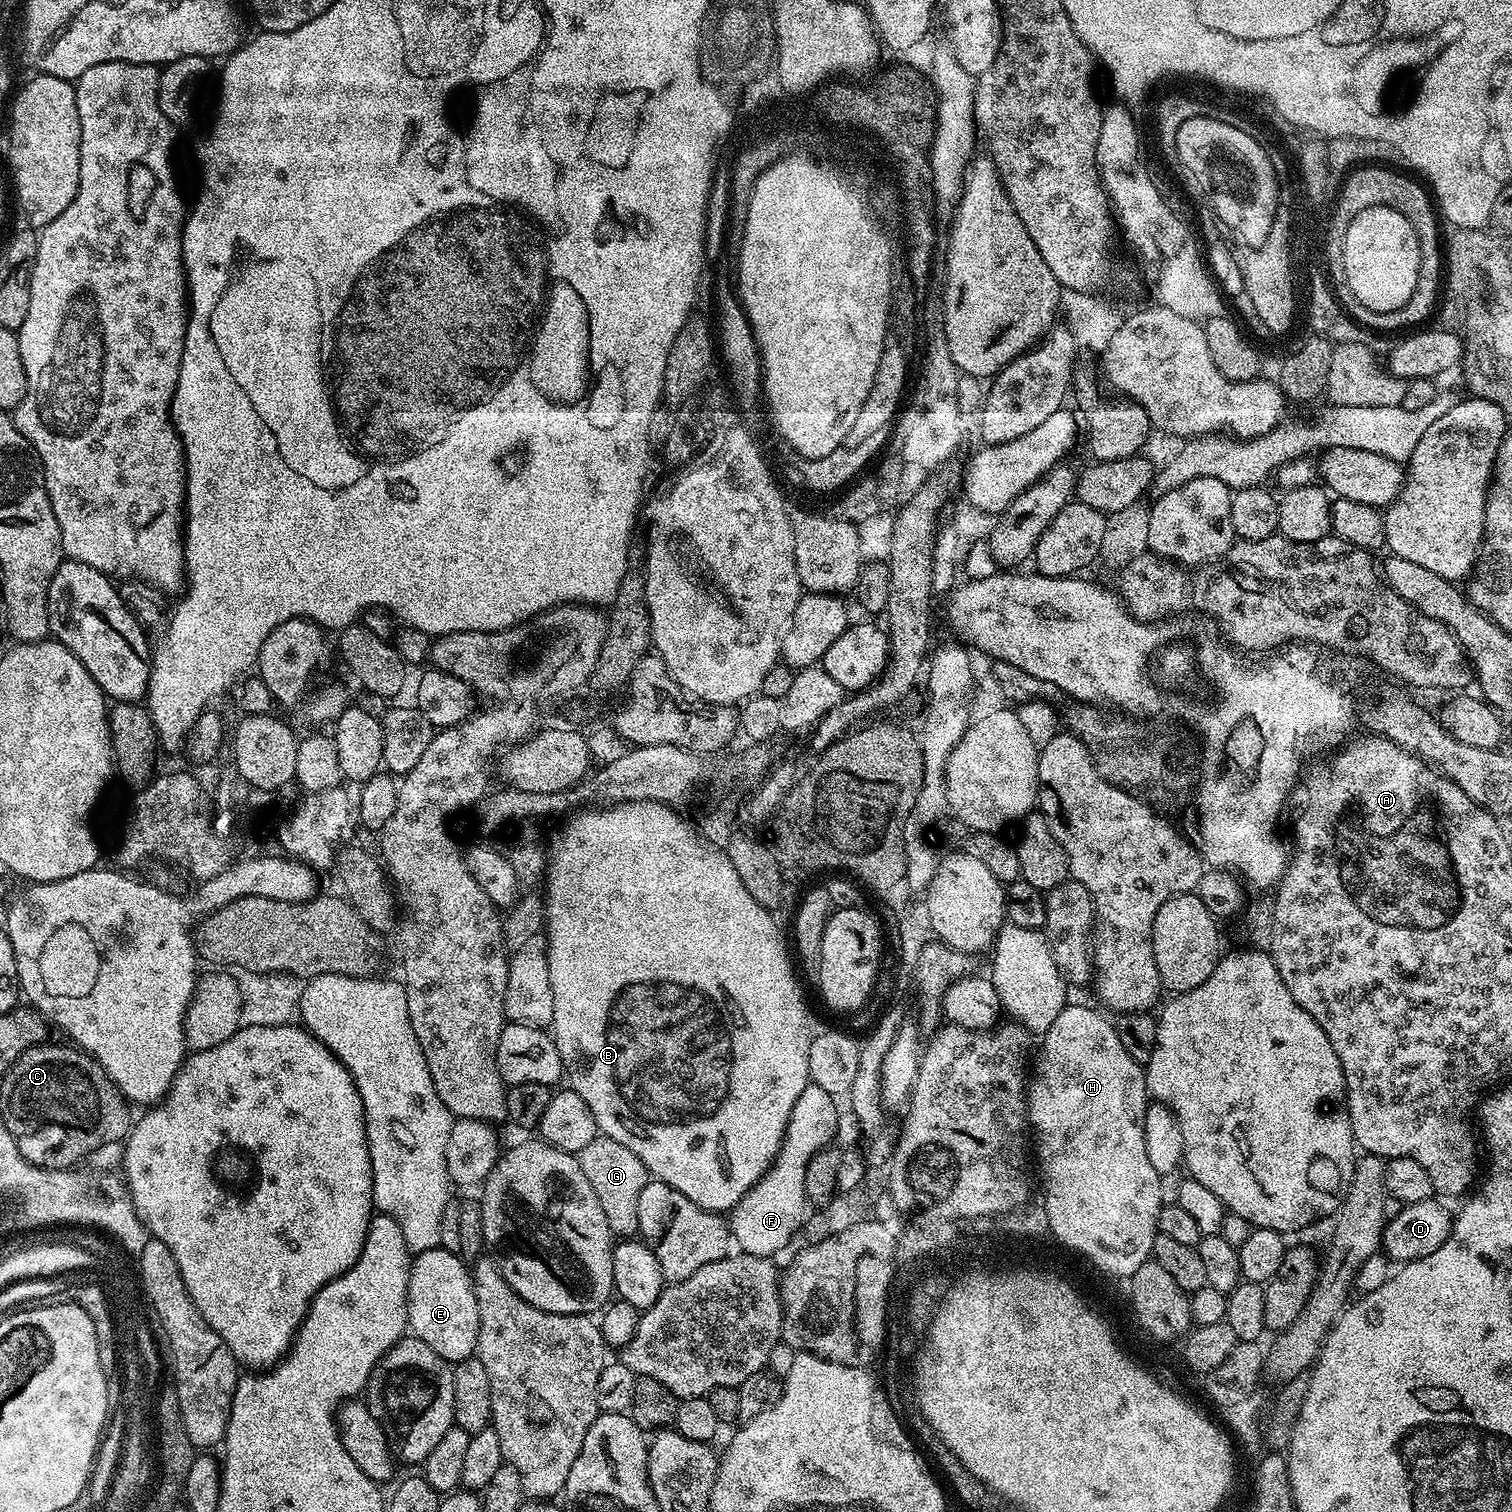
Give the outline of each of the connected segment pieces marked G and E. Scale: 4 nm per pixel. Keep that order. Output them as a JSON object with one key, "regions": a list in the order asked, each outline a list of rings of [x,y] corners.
{"regions":[[[[603,1134],[597,1135],[590,1146],[578,1153],[582,1166],[582,1174],[590,1178],[590,1186],[594,1186],[594,1194],[598,1194],[598,1202],[602,1202],[602,1214],[606,1214],[606,1222],[610,1226],[613,1237],[632,1238],[640,1228],[640,1195],[650,1181],[648,1168],[634,1154],[634,1150],[626,1150],[622,1142],[614,1142],[614,1138]]],[[[438,1247],[419,1253],[413,1259],[408,1283],[408,1327],[417,1340],[426,1342],[434,1354],[443,1360],[459,1362],[467,1360],[475,1353],[478,1338],[478,1302],[474,1298],[472,1273],[469,1265],[455,1252],[447,1252]]]]}

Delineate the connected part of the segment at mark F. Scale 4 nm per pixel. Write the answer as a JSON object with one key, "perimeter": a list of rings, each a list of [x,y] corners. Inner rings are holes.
{"perimeter":[[[809,1082],[798,1096],[786,1134],[768,1173],[743,1196],[730,1213],[730,1231],[735,1247],[746,1256],[775,1257],[804,1227],[810,1201],[804,1191],[807,1164],[833,1143],[837,1101],[822,1086]]]}

